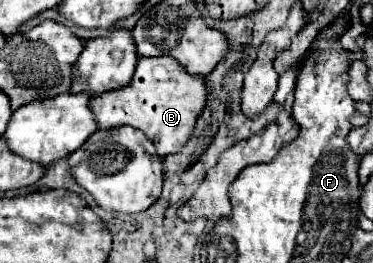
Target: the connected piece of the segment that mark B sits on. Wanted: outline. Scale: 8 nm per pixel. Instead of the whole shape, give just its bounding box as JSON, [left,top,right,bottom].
[91,57,207,157]

